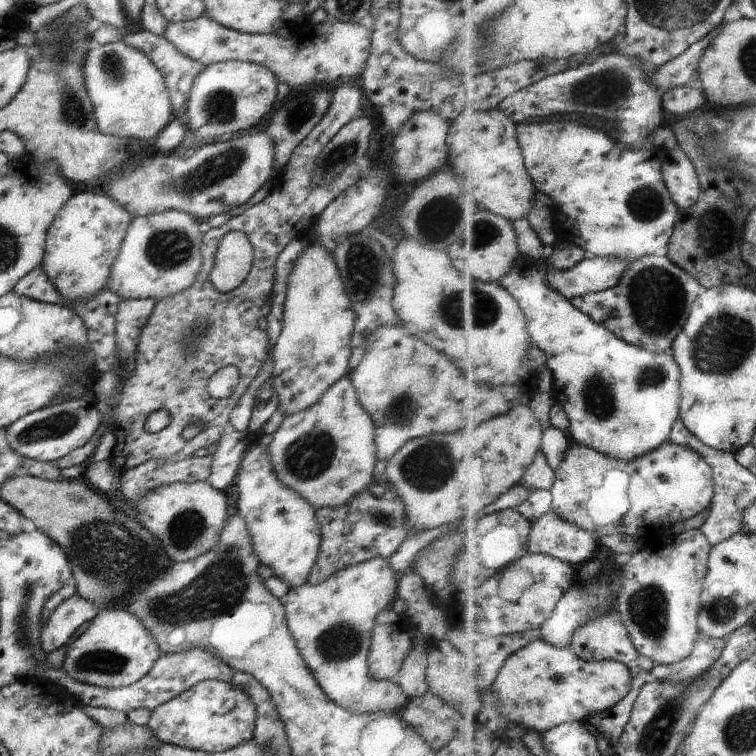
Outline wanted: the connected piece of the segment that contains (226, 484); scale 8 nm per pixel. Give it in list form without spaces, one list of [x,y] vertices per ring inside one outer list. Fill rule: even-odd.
[[[246,431],[224,432],[218,439],[217,450],[211,454],[211,473],[207,478],[216,490],[227,492],[232,487],[247,451],[246,440],[249,435]]]

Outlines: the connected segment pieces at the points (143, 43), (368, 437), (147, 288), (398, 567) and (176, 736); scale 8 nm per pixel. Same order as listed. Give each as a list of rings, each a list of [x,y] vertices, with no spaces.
[[[140,28],[138,31],[126,33],[121,38],[128,46],[138,49],[143,52],[153,63],[154,66],[162,73],[167,86],[170,102],[172,103],[174,114],[181,116],[185,114],[187,109],[187,100],[189,97],[190,89],[194,79],[204,70],[202,63],[196,62],[187,56],[184,56],[181,52],[178,52],[168,40],[164,37],[156,36],[152,32],[147,31],[144,28]]]
[[[346,376],[328,387],[314,406],[285,416],[281,427],[273,434],[271,444],[267,446],[267,455],[281,482],[294,489],[316,510],[322,507],[336,508],[349,503],[373,482],[372,472],[378,460],[374,433],[373,420],[360,404],[354,385]]]
[[[182,211],[133,217],[111,266],[107,288],[122,299],[154,299],[156,302],[190,288],[203,261],[203,234],[199,226],[198,218]]]
[[[440,526],[440,528],[423,530],[422,532],[416,532],[414,536],[406,537],[404,542],[394,551],[394,554],[391,554],[390,558],[388,558],[390,568],[399,574],[410,569],[410,564],[413,562],[417,552],[426,547],[433,539],[445,535],[446,528],[446,526]]]
[[[200,681],[151,712],[146,725],[162,742],[195,751],[221,753],[254,738],[256,711],[251,698],[231,682]]]

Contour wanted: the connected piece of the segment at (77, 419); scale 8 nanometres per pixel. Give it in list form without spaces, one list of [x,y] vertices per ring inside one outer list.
[[[68,399],[53,402],[40,410],[31,412],[4,428],[8,444],[22,457],[53,463],[69,452],[84,446],[95,435],[101,423],[101,413],[95,404],[86,400]]]

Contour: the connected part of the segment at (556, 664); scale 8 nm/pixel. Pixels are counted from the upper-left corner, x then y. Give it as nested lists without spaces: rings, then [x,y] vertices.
[[[538,640],[506,662],[494,690],[508,724],[548,732],[564,722],[584,720],[592,712],[604,712],[616,706],[633,690],[633,680],[631,668],[622,662],[584,662],[570,648],[558,648]]]

